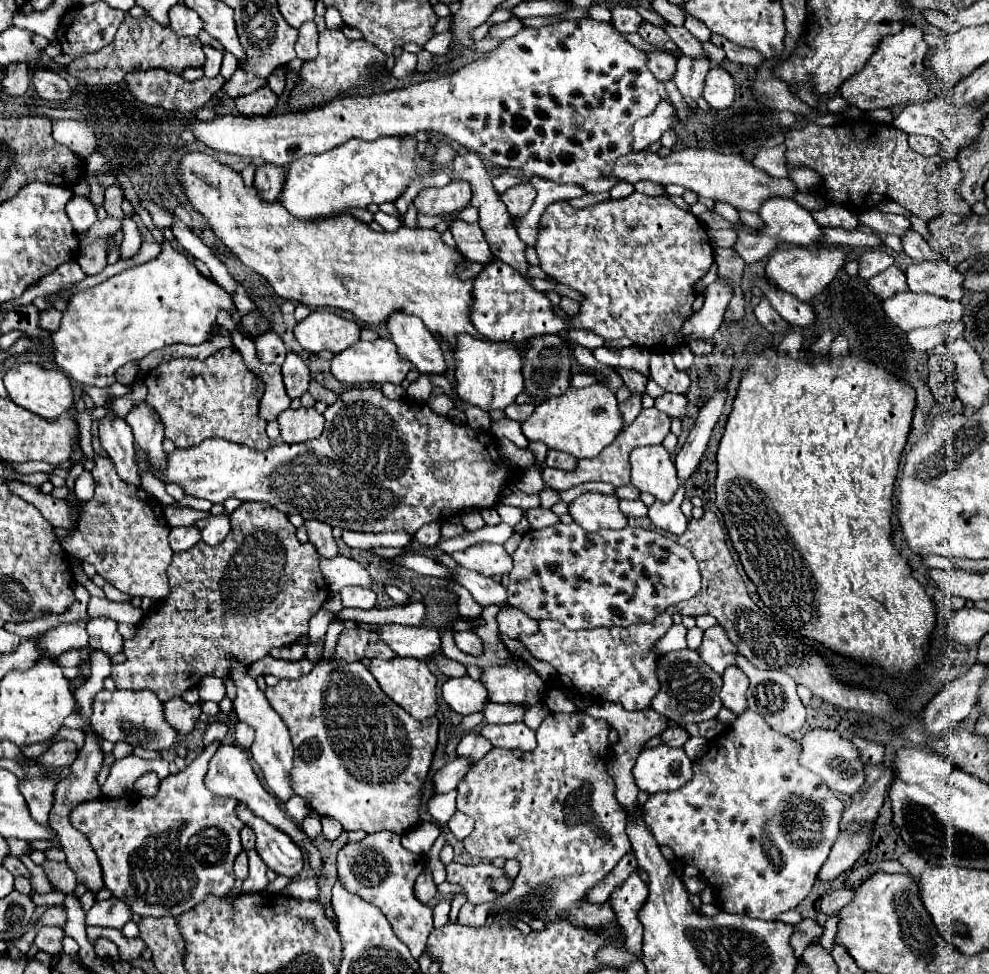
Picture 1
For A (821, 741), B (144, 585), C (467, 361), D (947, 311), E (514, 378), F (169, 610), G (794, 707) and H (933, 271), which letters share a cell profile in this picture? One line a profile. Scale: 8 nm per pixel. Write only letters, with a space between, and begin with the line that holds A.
A
B
C E
D
F
G
H

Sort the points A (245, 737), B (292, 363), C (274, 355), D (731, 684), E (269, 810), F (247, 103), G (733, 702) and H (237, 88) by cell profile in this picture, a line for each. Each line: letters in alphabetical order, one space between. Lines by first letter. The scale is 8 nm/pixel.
A
B
C
D G
E
F
H

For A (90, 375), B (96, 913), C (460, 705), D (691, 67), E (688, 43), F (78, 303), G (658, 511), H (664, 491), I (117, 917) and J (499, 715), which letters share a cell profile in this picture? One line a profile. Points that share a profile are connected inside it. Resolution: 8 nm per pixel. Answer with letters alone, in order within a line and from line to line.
A F
B I
C
D
E
G
H
J

